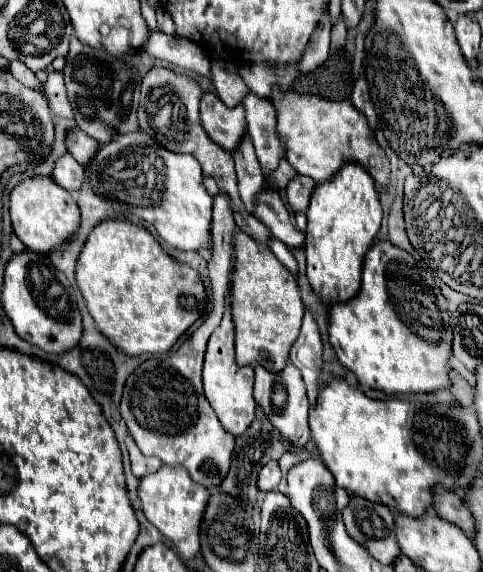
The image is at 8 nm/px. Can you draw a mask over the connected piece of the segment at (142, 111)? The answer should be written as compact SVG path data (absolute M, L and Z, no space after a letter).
M153 67L141 81L141 103L137 109L139 127L145 133L149 133L155 141L159 141L159 145L163 145L165 149L193 155L201 163L203 175L213 177L221 191L231 193L229 197L233 201L233 207L237 207L237 203L243 203L243 201L237 193L233 157L229 151L225 151L217 143L209 141L207 133L203 131L201 119L199 119L199 109L197 109L199 97L201 97L201 89L191 77L173 73L163 67Z

